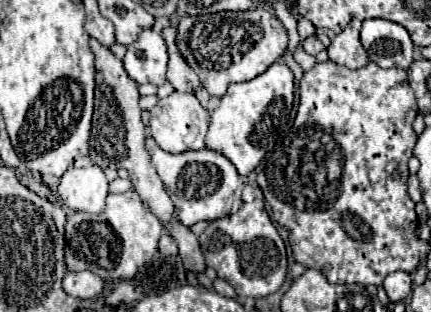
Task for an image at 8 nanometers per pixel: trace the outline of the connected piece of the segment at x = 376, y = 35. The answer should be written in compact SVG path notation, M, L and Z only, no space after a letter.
M367 19L361 27L361 43L373 63L383 69L407 69L413 63L413 43L405 27L385 19Z

